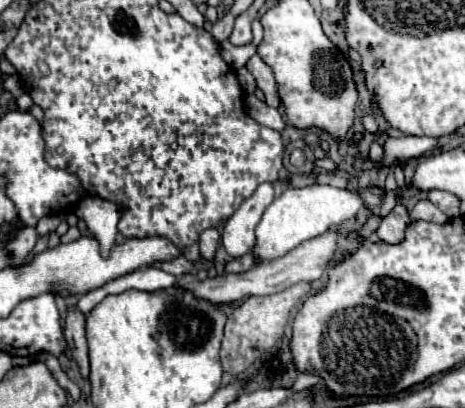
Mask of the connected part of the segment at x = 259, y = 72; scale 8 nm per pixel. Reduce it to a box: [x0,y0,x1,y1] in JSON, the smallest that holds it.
[246,54,280,106]

